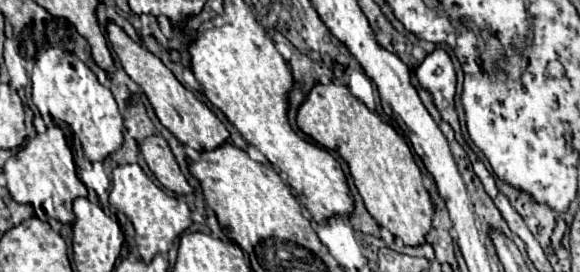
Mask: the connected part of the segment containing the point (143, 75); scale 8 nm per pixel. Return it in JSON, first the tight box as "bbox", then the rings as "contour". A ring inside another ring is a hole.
{"bbox":[106,23,230,151],"contour":[[[108,23],[106,31],[108,31],[108,39],[110,39],[110,43],[112,43],[112,49],[116,51],[116,55],[118,55],[118,59],[120,59],[124,71],[128,73],[128,77],[130,77],[132,81],[136,81],[136,83],[142,87],[142,91],[146,93],[150,105],[154,107],[154,113],[156,113],[156,117],[160,119],[160,123],[162,123],[180,143],[186,143],[186,145],[190,145],[190,147],[196,149],[196,151],[198,151],[198,147],[204,149],[204,151],[210,151],[210,149],[214,149],[214,147],[218,147],[218,145],[222,145],[224,141],[230,139],[230,135],[228,135],[226,127],[222,125],[222,121],[206,107],[206,103],[202,103],[192,91],[188,91],[188,89],[174,77],[174,73],[172,73],[156,55],[152,55],[152,53],[150,53],[146,47],[142,47],[140,43],[132,41],[132,39],[124,33],[124,29],[118,27],[116,23]]]}

